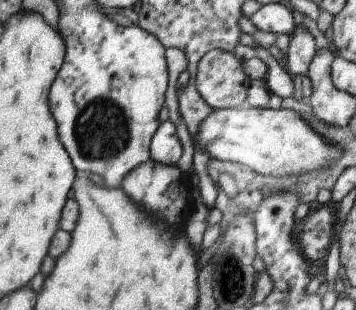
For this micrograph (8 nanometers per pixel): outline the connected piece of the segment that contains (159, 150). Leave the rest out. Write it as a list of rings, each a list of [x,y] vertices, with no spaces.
[[[168,120],[161,122],[151,140],[151,158],[156,162],[176,165],[182,156],[182,144],[176,135],[176,125]]]

